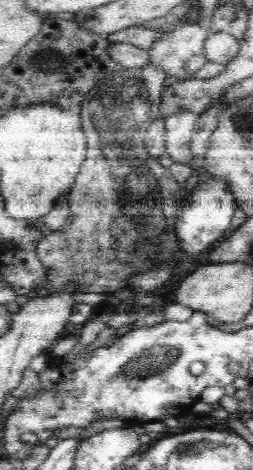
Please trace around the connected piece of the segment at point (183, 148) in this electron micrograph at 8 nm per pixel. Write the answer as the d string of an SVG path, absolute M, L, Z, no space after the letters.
M183 110L166 117L165 152L171 157L171 160L185 163L191 167L191 170L194 169L192 166L194 156L189 151L189 142L191 142L199 115L197 112L189 113Z

